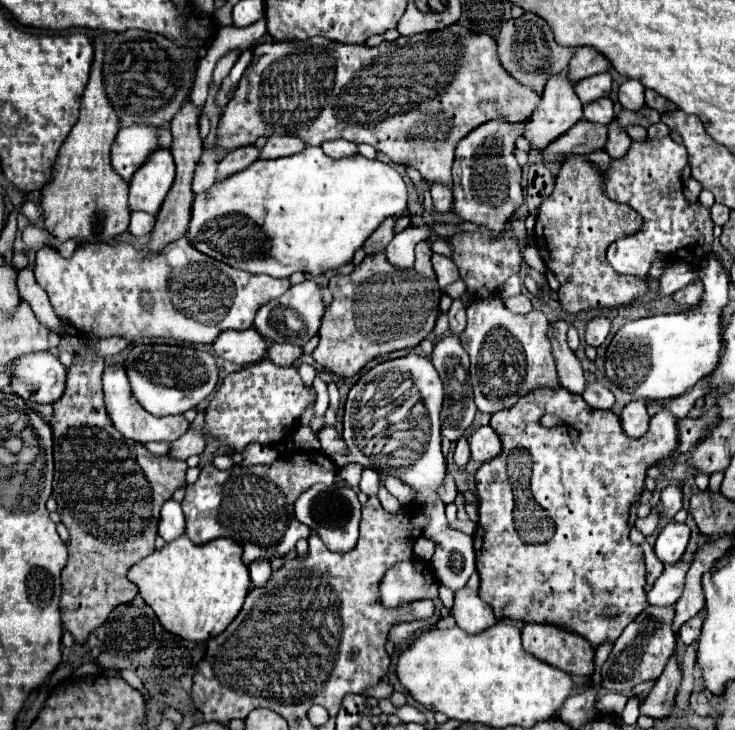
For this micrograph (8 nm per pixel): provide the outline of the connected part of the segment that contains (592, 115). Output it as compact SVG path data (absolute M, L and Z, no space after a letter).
M600 98L596 102L590 102L584 106L584 118L590 122L598 124L610 124L614 120L614 110L612 110L612 100L610 98Z

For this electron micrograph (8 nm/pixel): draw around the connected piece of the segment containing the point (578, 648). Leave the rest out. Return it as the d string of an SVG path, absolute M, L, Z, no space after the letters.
M524 624L522 644L524 650L532 656L552 666L560 666L560 670L568 674L586 676L594 670L592 646L576 632L560 628L556 624Z

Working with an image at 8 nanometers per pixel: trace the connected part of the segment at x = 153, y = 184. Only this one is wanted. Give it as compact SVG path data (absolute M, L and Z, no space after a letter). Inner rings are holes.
M160 148L130 180L130 210L144 210L156 216L172 184L174 160L168 148Z

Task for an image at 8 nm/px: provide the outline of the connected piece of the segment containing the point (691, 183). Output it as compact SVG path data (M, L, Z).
M690 178L690 180L684 184L684 196L686 196L686 200L688 200L688 202L696 202L700 190L702 190L702 186L700 186L694 178Z

